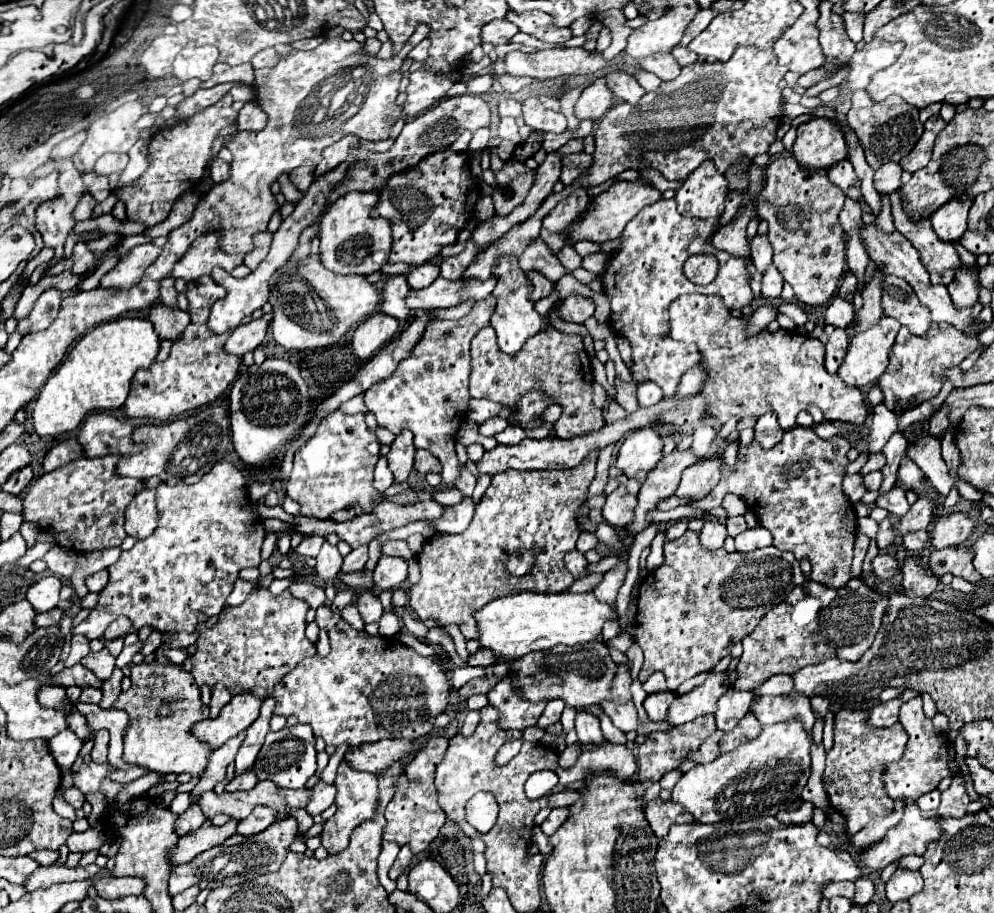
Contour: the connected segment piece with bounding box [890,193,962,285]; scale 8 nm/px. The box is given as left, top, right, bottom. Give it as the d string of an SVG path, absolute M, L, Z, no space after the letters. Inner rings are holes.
M890 193L890 203L896 231L900 231L906 239L910 239L910 243L918 249L922 265L930 273L932 285L950 285L950 281L954 281L954 273L962 265L954 245L940 241L928 219L912 223L910 217L902 211L898 193Z

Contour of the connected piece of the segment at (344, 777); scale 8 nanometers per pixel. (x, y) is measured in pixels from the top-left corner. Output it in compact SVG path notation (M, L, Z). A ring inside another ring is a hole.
M346 761L340 763L338 767L338 775L334 781L336 787L336 813L324 823L324 831L322 831L322 845L328 853L340 853L348 847L350 843L350 835L352 831L366 819L374 817L376 809L378 809L378 775L374 773L362 773L356 769L350 769L350 765Z

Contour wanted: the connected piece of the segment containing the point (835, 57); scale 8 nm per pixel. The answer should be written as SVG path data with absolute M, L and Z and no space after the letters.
M828 1L820 3L818 29L820 29L820 45L826 55L824 65L830 71L830 77L834 77L852 59L856 45L850 41L846 27L842 23L842 17L832 13L832 3L828 3Z

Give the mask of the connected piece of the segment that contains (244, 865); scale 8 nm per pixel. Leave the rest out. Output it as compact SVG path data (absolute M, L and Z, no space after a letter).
M290 817L284 821L272 823L268 829L264 829L262 833L252 835L252 837L232 835L222 845L216 845L216 847L208 849L206 853L200 853L198 857L194 857L192 861L174 867L170 871L170 879L168 879L168 893L170 893L170 897L174 897L192 885L198 885L200 889L238 885L242 881L250 881L250 879L258 877L262 873L276 871L282 865L290 843L296 839L296 833L298 833L298 823L294 817Z

